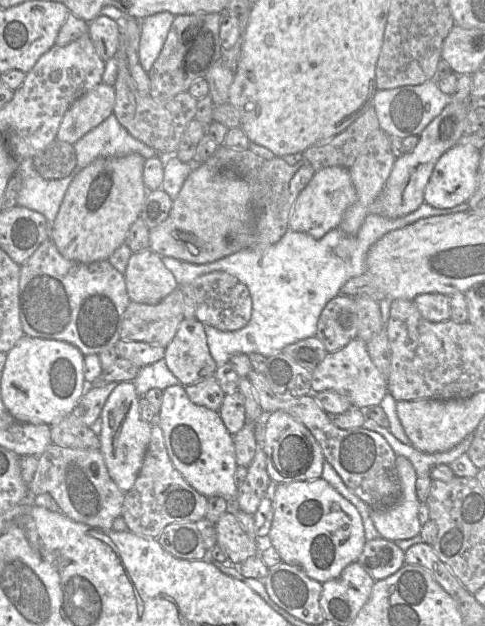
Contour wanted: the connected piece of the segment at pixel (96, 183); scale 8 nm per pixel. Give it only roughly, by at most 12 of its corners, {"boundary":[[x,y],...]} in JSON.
{"boundary":[[138,153],[75,176],[50,228],[64,258],[108,260],[147,196]]}

